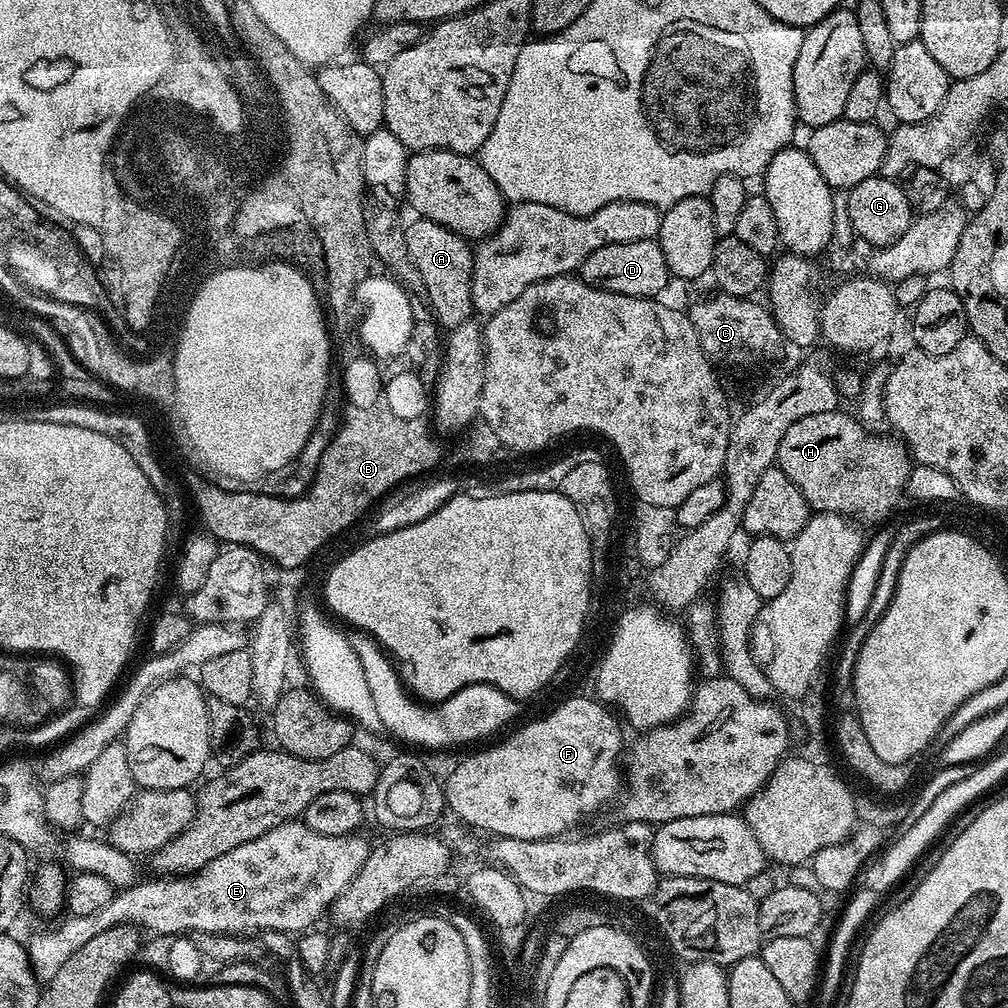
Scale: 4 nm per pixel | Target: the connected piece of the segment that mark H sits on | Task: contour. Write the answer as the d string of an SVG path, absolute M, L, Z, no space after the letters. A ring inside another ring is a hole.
M844 410L827 412L826 414L810 414L806 418L798 418L798 422L794 422L794 426L790 426L790 430L786 430L786 435L782 438L782 446L778 446L778 454L776 455L776 464L786 474L786 478L790 478L790 482L794 482L794 486L798 486L798 490L802 490L802 494L806 498L809 509L813 513L817 512L833 512L839 516L847 516L853 521L859 522L861 525L876 524L879 520L884 520L896 507L900 504L900 499L905 499L905 488L907 480L914 467L914 461L908 451L908 445L895 435L888 436L871 436L870 433L864 432L864 428L852 416L847 416Z

